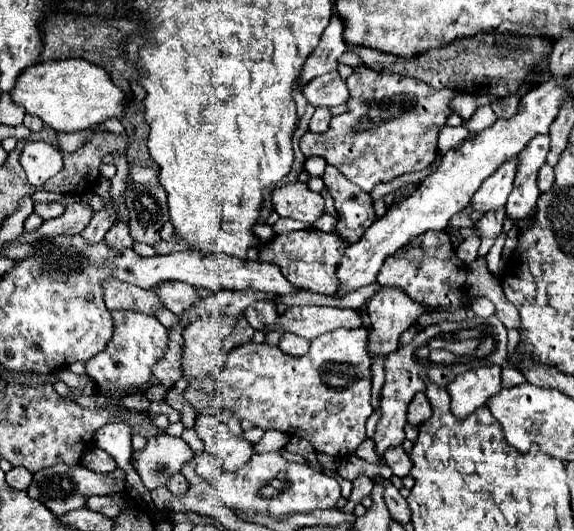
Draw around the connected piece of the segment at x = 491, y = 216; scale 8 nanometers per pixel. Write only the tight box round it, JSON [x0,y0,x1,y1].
[475,208,505,240]

